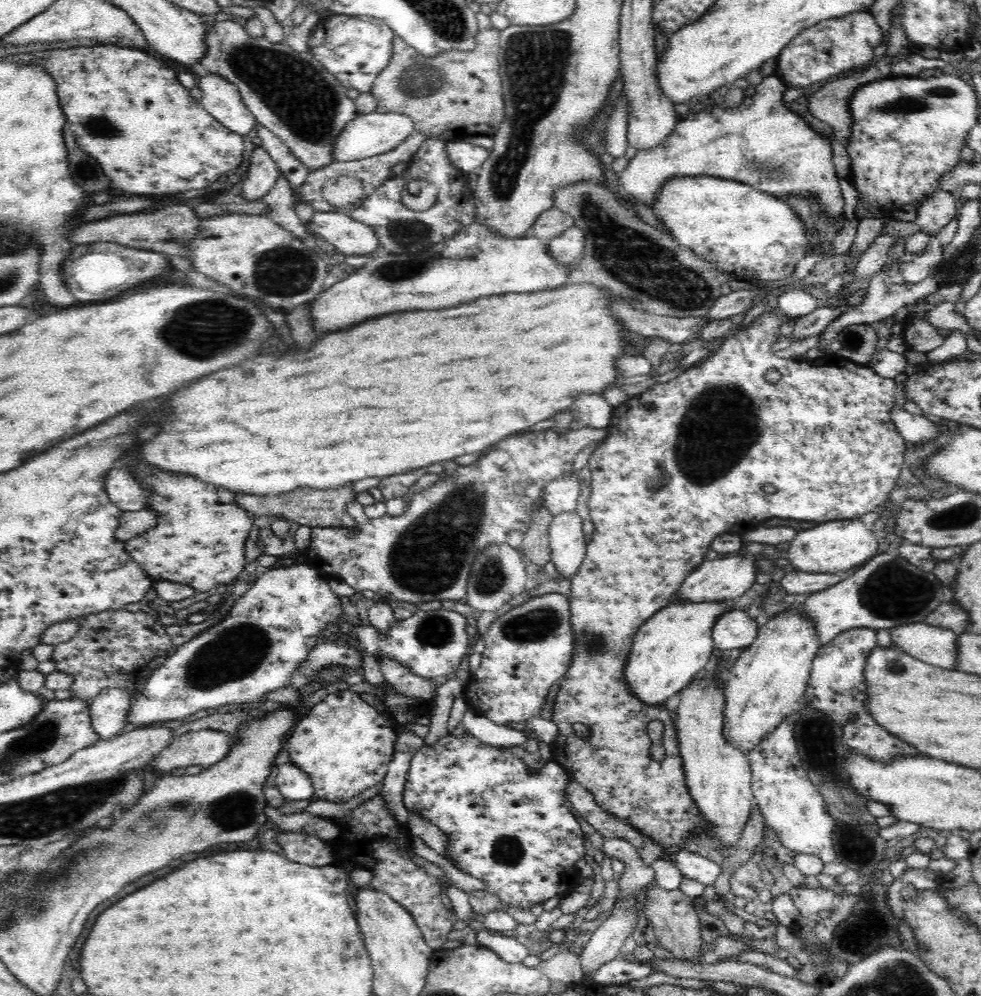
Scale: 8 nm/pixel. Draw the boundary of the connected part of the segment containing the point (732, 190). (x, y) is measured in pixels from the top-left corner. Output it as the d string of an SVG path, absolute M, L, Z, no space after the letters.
M718 177L670 178L670 182L666 182L658 192L652 209L678 243L692 249L700 258L706 259L718 270L730 273L737 280L758 283L784 279L792 275L796 264L806 258L810 251L808 231L797 211L788 206L784 199L754 190L742 182Z

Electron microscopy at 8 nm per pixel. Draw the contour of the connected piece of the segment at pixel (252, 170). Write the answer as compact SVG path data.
M256 146L249 160L250 164L246 169L247 175L244 176L241 194L248 200L260 200L276 184L280 169L270 153L262 146Z

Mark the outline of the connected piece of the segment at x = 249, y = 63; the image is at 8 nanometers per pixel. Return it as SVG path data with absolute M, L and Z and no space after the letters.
M230 20L210 24L206 22L205 43L205 57L202 57L189 71L196 76L217 74L230 81L238 89L241 99L257 122L280 137L290 149L290 153L301 160L306 167L312 170L321 169L335 161L333 148L336 138L359 112L354 101L346 95L347 89L315 60L311 52L296 52L284 42L274 43L265 36L254 38L246 31L241 20L237 20L237 23Z

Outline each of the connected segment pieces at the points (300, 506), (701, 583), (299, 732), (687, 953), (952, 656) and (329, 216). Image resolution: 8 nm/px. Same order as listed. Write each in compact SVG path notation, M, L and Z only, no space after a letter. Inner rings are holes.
M351 484L340 486L334 489L316 490L308 486L302 486L286 492L286 494L278 494L278 496L258 496L257 494L238 494L235 496L235 505L240 508L253 512L256 515L277 516L292 520L296 524L304 527L348 527L355 529L356 521L347 511L347 504L355 500L356 494L353 493Z
M739 551L738 556L728 556L714 560L705 559L696 570L693 570L674 594L677 602L723 602L742 596L756 580L754 561L756 556Z
M348 689L336 691L315 704L289 734L289 762L300 767L310 777L316 798L328 802L348 802L354 796L362 794L366 788L372 788L385 779L398 732L396 723L385 719L376 708L363 701L360 694Z
M654 883L654 886L648 890L648 896L646 896L646 902L644 902L642 908L642 915L651 922L657 941L671 951L674 959L702 964L703 948L707 943L701 937L700 919L698 919L696 910L690 900L680 889L663 890Z
M916 622L890 629L895 648L922 662L954 670L958 664L958 633L944 627Z
M315 211L307 224L309 234L320 236L334 246L338 253L348 255L374 256L380 246L378 235L374 229L363 222L354 220L348 213L342 211Z

